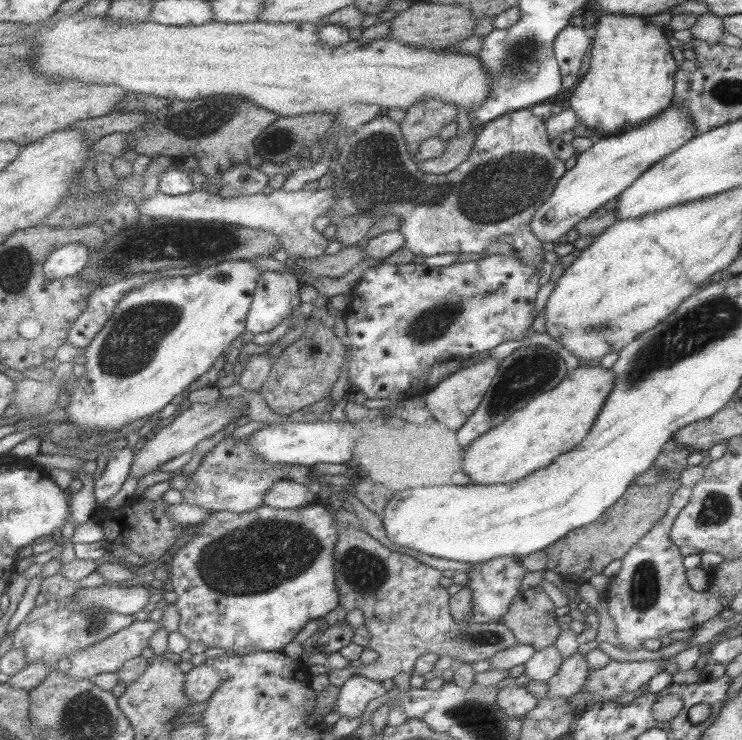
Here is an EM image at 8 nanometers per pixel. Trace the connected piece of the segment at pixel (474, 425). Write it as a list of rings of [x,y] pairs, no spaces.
[[[525,346],[517,348],[503,362],[500,362],[498,375],[495,376],[494,382],[490,383],[490,390],[483,395],[482,402],[479,403],[474,414],[455,431],[455,441],[461,451],[471,446],[479,435],[499,426],[509,415],[523,408],[528,400],[551,390],[566,376],[565,364],[557,352],[545,347],[531,348],[531,350],[535,350],[535,354],[525,357]]]

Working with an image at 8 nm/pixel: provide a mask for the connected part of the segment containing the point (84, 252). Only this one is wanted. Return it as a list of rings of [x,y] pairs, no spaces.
[[[75,242],[57,248],[44,263],[44,276],[47,279],[78,276],[89,263],[90,248]]]

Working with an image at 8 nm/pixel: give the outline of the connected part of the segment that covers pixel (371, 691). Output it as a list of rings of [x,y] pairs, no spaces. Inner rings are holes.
[[[363,675],[351,676],[341,686],[340,696],[334,713],[353,721],[365,714],[369,702],[374,698],[381,698],[387,694],[387,688],[379,681],[371,680]]]

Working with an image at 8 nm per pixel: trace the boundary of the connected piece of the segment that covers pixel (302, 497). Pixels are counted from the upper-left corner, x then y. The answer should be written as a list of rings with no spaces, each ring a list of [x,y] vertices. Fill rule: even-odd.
[[[283,479],[283,481],[275,483],[275,487],[268,492],[266,498],[264,498],[264,504],[281,509],[301,508],[307,506],[309,502],[311,502],[312,505],[317,505],[318,503],[313,503],[315,498],[319,498],[318,495],[315,495],[313,490],[309,490],[304,484]]]

